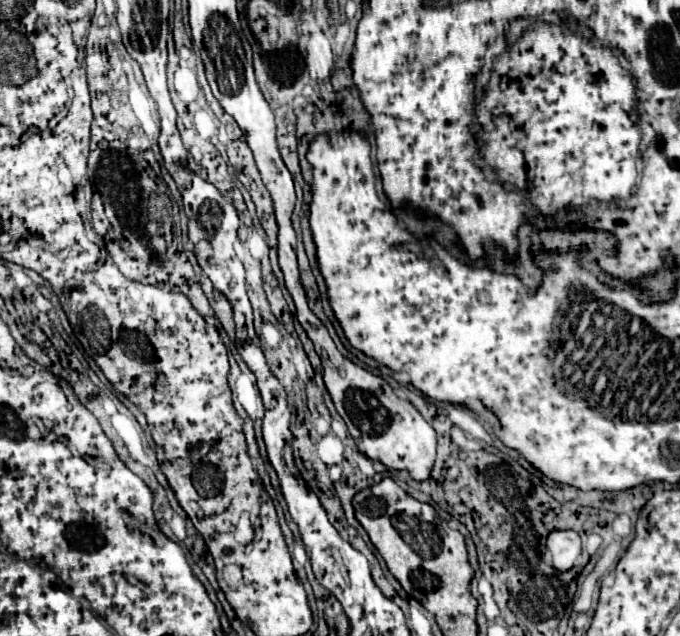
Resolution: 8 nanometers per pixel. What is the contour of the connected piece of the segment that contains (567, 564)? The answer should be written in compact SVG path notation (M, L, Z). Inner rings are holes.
M556 530L556 532L552 532L548 536L546 546L552 552L554 568L558 572L570 570L574 566L576 558L582 554L580 536L574 530Z

